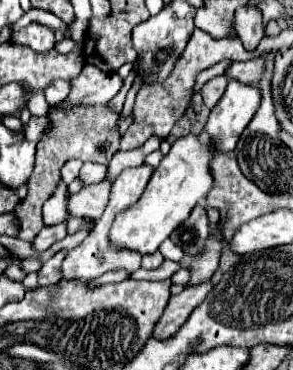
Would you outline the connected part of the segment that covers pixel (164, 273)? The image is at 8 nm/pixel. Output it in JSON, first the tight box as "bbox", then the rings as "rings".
{"bbox":[131,260,180,281],"rings":[[[164,260],[158,268],[153,270],[139,268],[139,270],[131,274],[131,278],[136,280],[161,281],[170,278],[179,268],[180,265],[177,262]]]}

